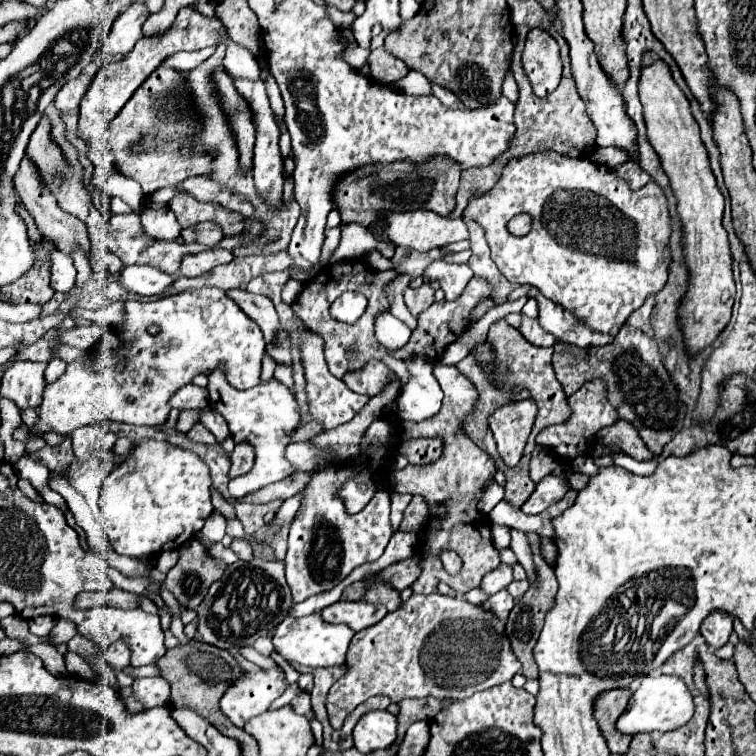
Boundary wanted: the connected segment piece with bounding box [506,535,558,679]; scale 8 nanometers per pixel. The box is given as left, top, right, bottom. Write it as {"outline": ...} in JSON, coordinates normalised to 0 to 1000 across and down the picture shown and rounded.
{"outline":[[[698,708],[701,710],[701,724],[706,729],[706,745],[709,745],[709,753],[712,753],[712,774],[709,776],[701,776],[698,784],[683,795],[680,806],[675,808],[675,816],[672,816],[672,824],[669,824],[669,840],[677,851],[677,858],[680,858],[680,866],[685,869],[685,874],[690,877],[690,893],[696,898],[712,898],[712,880],[706,874],[706,866],[704,866],[704,858],[712,848],[712,840],[717,835],[717,827],[720,827],[720,816],[722,811],[730,806],[733,800],[733,790],[735,790],[735,782],[738,782],[738,771],[733,766],[733,753],[720,742],[720,737],[714,734],[714,710],[709,708]]]}

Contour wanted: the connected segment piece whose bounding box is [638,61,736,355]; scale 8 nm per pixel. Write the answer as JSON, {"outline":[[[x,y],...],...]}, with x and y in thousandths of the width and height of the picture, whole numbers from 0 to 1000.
{"outline":[[[876,81],[849,91],[844,120],[852,139],[857,187],[870,202],[876,224],[886,237],[892,261],[897,263],[897,284],[905,298],[905,335],[913,358],[913,382],[902,398],[902,438],[907,462],[918,470],[937,459],[963,430],[974,388],[966,321],[955,300],[958,261],[947,247],[944,229],[937,218],[937,202],[926,184],[923,163],[913,149],[910,131],[892,110],[886,91]]]}

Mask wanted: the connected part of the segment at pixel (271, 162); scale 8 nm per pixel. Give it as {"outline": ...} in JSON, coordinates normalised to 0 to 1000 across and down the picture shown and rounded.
{"outline":[[[307,102],[310,104],[310,115],[317,123],[317,128],[331,139],[333,147],[333,157],[336,157],[336,168],[339,168],[339,189],[336,189],[336,242],[341,247],[341,255],[352,263],[352,269],[357,271],[370,271],[373,266],[373,247],[376,247],[376,237],[373,237],[373,218],[376,210],[370,205],[368,197],[368,168],[362,163],[362,147],[357,142],[354,126],[352,126],[352,115],[349,110],[341,107],[331,107],[331,104],[320,104],[320,102]]]}

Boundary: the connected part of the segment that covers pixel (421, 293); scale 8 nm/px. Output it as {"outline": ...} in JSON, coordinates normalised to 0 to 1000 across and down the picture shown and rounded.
{"outline":[[[561,374],[556,380],[537,380],[533,389],[537,406],[550,419],[574,401],[574,388],[577,385],[566,374]]]}

